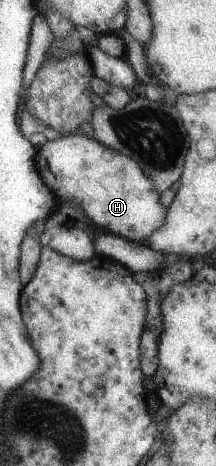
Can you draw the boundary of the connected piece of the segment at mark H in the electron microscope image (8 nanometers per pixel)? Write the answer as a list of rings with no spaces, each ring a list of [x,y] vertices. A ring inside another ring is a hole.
[[[63,134],[52,141],[45,141],[37,148],[36,165],[40,169],[41,177],[44,178],[45,185],[53,190],[62,201],[77,201],[79,207],[83,209],[85,216],[93,221],[95,227],[115,234],[129,242],[140,244],[149,237],[159,225],[165,221],[167,207],[160,203],[160,194],[157,189],[153,189],[153,181],[145,175],[144,170],[137,165],[137,161],[121,155],[107,145],[99,143],[89,135]]]

